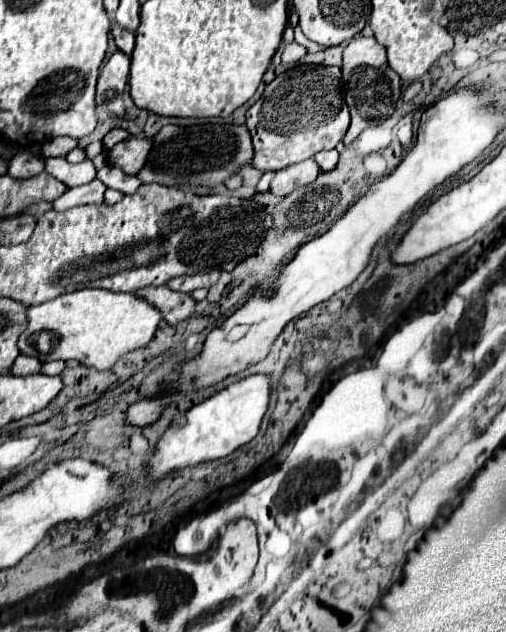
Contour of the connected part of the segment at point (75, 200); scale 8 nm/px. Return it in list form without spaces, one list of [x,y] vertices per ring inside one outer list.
[[[95,178],[89,184],[69,188],[63,196],[59,196],[53,202],[53,210],[69,210],[69,208],[81,206],[81,204],[103,204],[105,190],[107,190],[107,186]]]

